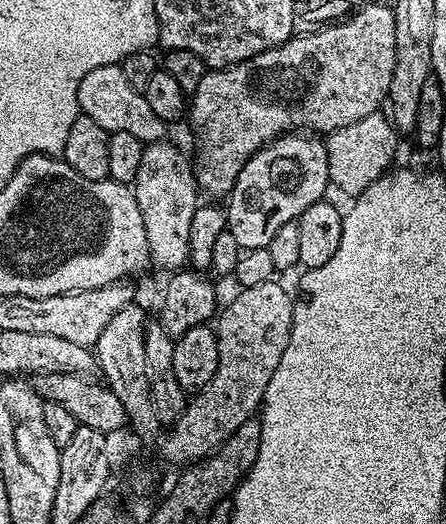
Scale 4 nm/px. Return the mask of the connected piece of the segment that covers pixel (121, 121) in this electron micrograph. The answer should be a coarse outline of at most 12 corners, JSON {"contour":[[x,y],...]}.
{"contour":[[121,65],[80,80],[78,108],[110,134],[144,144],[167,123],[128,84]]}

